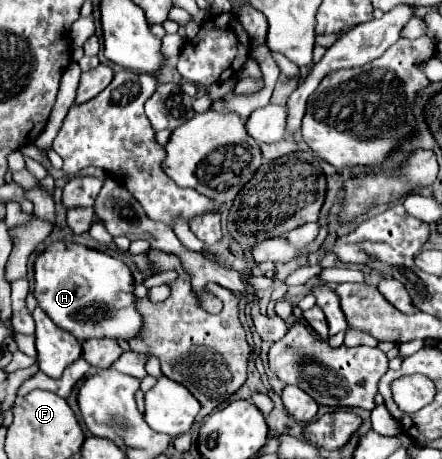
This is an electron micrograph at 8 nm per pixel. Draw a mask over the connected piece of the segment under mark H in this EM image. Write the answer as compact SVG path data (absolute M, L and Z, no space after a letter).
M55 241L35 261L35 297L39 307L79 343L93 337L135 339L141 333L143 319L135 309L137 297L133 289L135 279L123 261L85 245Z

